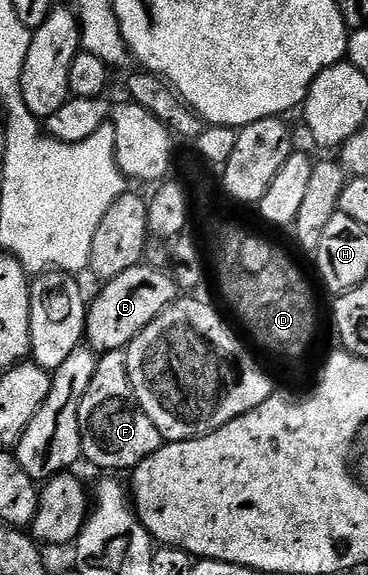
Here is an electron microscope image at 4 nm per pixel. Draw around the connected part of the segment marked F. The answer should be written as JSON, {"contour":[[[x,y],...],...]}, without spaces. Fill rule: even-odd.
{"contour":[[[109,350],[99,355],[90,388],[86,388],[86,396],[82,396],[82,404],[78,408],[78,420],[83,457],[101,466],[104,472],[131,471],[162,445],[158,428],[150,416],[146,416],[132,391],[124,350]]]}

